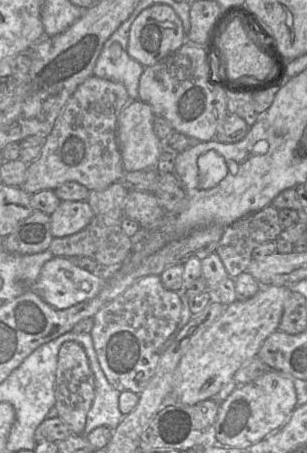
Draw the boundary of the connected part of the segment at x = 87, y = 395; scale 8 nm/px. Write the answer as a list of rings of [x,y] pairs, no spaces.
[[[66,341],[59,349],[54,395],[58,417],[69,425],[74,434],[82,435],[95,397],[95,379],[83,346],[75,341]]]

